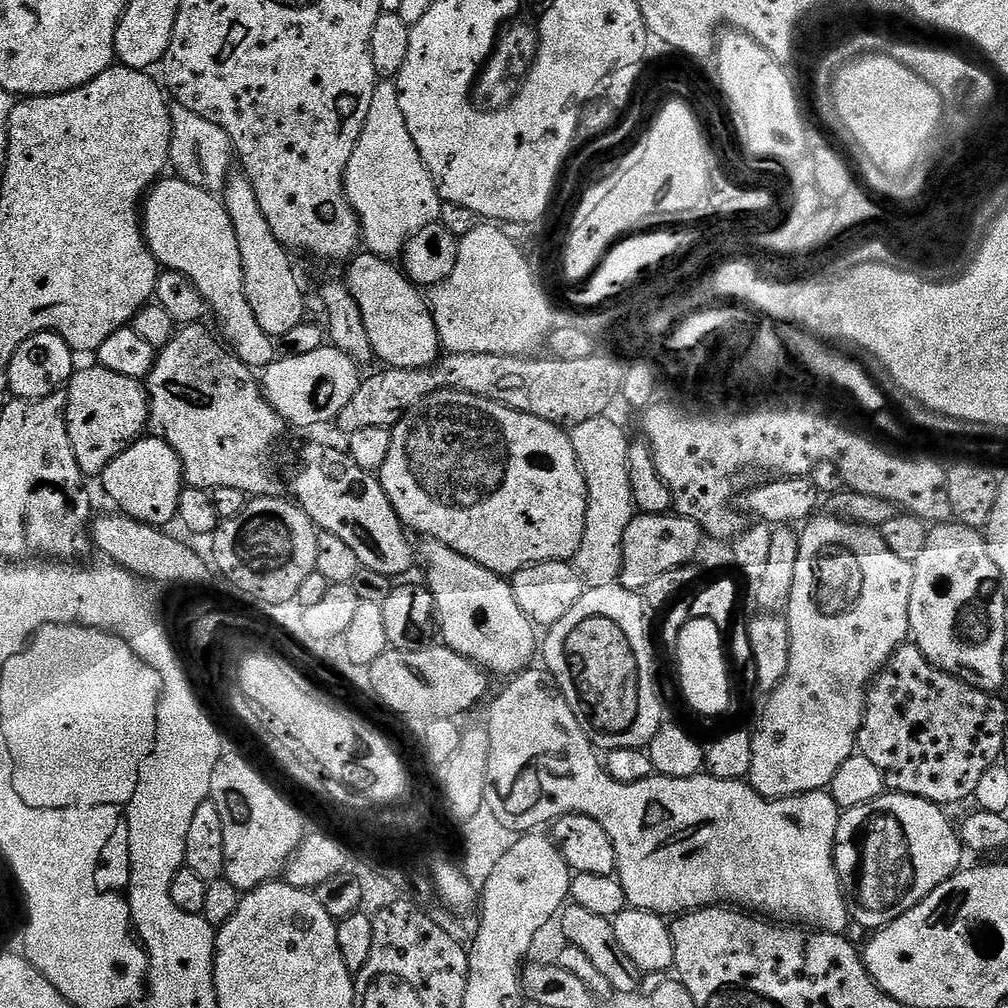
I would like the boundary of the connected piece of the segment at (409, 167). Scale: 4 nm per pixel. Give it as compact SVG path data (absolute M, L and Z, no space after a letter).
M377 95L374 106L370 110L364 131L360 133L360 141L352 151L348 169L344 171L344 194L352 203L356 217L360 220L362 244L373 256L392 258L392 255L403 253L405 244L414 233L433 223L439 217L442 201L438 190L432 185L426 166L406 130L406 122L402 118L399 95Z

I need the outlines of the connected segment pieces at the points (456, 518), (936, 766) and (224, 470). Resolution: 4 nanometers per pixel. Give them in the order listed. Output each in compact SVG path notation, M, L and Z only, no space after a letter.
M449 390L436 392L420 401L409 412L405 412L400 417L400 421L391 429L391 433L390 450L386 454L386 462L378 469L378 479L380 485L384 487L386 498L390 498L400 523L404 525L405 529L411 530L413 533L415 533L414 531L421 532L422 535L429 536L427 538L429 541L453 548L458 554L478 562L486 570L496 572L505 578L511 577L513 572L529 568L531 564L541 564L547 560L568 562L573 559L583 540L588 496L586 482L580 472L580 463L576 461L569 433L563 427L540 418L534 418L530 414L522 414L518 410L507 408L493 400Z
M905 642L891 658L884 663L875 680L872 681L867 693L864 711L860 717L860 726L856 734L859 755L870 758L878 770L882 770L884 783L892 792L901 792L907 796L917 796L923 800L928 800L932 804L949 806L948 804L960 804L964 799L971 797L978 786L978 778L986 774L986 770L992 767L1001 759L1000 751L1004 748L1004 712L1000 709L1000 704L996 701L995 695L978 690L970 686L964 680L952 676L949 672L944 672L936 668L929 662L915 643Z
M199 323L181 327L173 336L172 341L159 349L156 353L156 361L152 367L152 373L146 377L146 391L148 393L148 418L153 433L159 434L170 447L175 450L180 459L180 465L184 468L184 482L189 488L203 488L211 490L222 486L231 486L234 490L242 490L245 497L275 496L281 491L280 476L276 473L276 464L272 459L276 456L276 443L284 436L286 421L276 413L272 403L264 396L261 385L254 377L253 369L239 360L234 351L229 350L217 337L211 336L206 329L200 328Z

